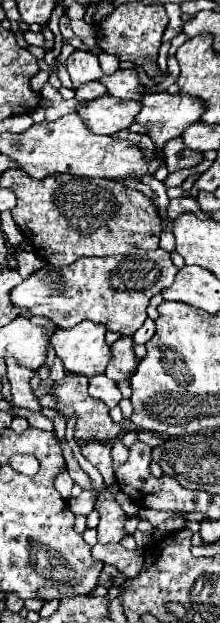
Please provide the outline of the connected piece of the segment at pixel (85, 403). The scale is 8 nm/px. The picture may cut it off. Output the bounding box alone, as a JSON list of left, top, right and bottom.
[48,375,122,442]

